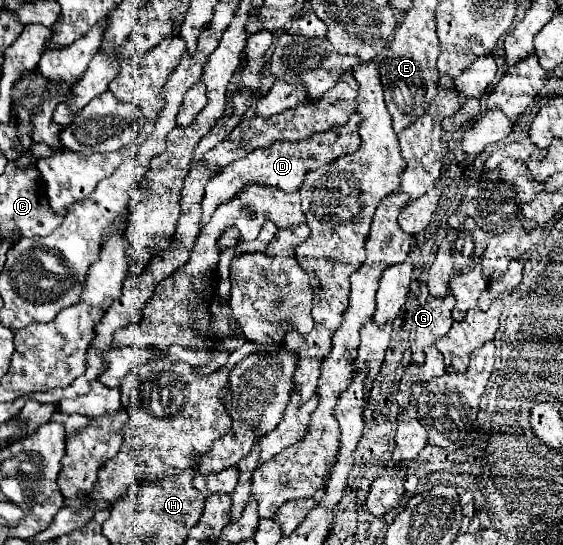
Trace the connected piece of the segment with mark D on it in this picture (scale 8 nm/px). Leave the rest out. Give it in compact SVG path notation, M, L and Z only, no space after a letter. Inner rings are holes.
M354 113L342 129L326 131L326 133L314 133L312 137L302 139L302 141L278 141L278 143L272 143L266 149L254 149L244 159L238 159L238 161L230 163L228 167L224 167L206 185L206 193L204 193L204 199L202 199L202 227L208 223L208 219L218 209L218 205L234 199L248 185L276 187L276 189L282 189L284 193L298 191L302 181L304 181L304 175L308 171L318 169L326 163L334 161L340 155L354 153L356 147L360 147L360 135L356 133L360 121L362 121L360 113Z

